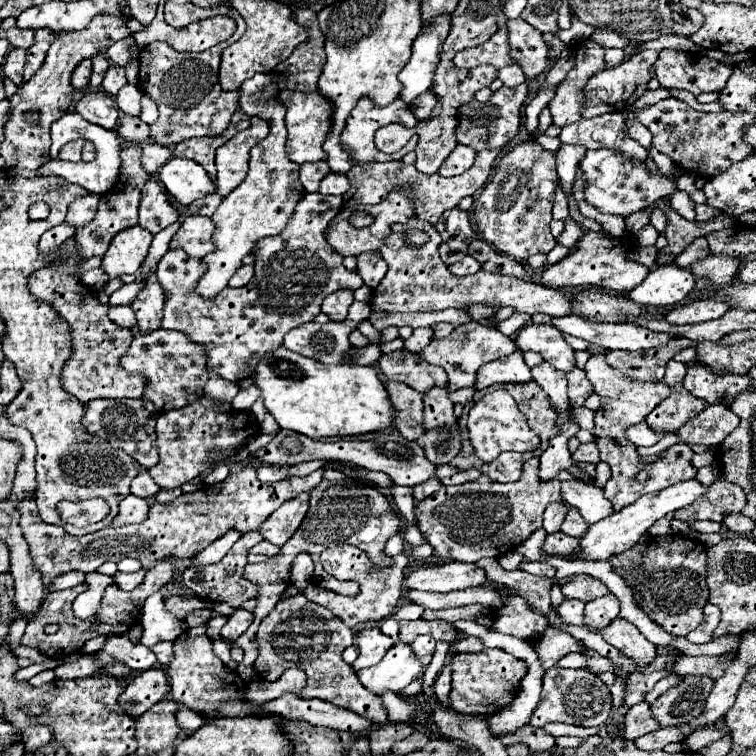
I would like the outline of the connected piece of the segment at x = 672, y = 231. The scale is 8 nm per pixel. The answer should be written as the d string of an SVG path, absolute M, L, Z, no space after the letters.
M661 198L655 202L657 208L661 208L667 216L667 230L665 230L665 236L667 236L667 246L663 248L663 252L667 254L675 254L679 256L683 252L683 248L695 238L695 236L705 236L709 232L715 232L715 230L721 230L721 228L727 228L735 222L735 218L731 216L725 216L725 214L719 214L707 222L687 222L683 216L679 216L671 204L669 204L669 198Z

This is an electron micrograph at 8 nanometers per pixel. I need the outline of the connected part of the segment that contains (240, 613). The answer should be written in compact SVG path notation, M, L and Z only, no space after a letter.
M237 608L231 616L227 616L227 624L221 630L221 638L235 642L251 626L251 622L253 622L253 614L243 608Z

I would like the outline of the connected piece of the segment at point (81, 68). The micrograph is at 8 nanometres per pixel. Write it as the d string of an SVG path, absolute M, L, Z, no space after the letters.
M83 60L71 74L73 88L85 90L89 86L89 76L91 76L91 60Z

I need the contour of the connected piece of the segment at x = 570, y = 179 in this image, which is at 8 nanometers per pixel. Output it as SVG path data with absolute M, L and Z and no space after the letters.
M561 144L559 152L557 152L557 174L561 180L561 188L567 196L573 194L577 166L583 160L585 152L587 150L583 146L565 146L565 144Z

